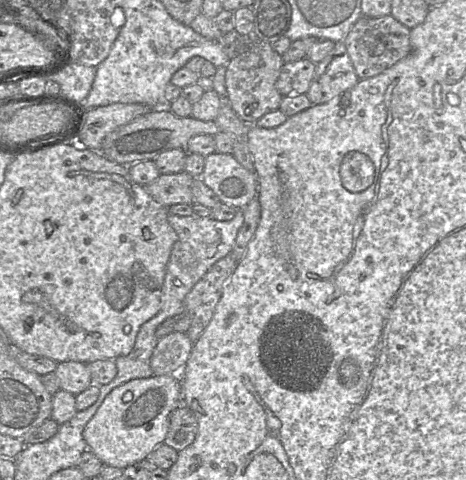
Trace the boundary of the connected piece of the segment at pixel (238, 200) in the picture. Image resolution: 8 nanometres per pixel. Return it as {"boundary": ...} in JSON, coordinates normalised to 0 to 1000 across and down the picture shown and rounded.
{"boundary":[[[461,317],[440,327],[429,369],[481,425],[521,435],[554,402],[545,356],[524,350],[498,321]]]}

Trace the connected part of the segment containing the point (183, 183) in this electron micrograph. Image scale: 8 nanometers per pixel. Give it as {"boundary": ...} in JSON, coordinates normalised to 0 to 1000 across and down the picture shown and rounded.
{"boundary":[[[391,356],[371,363],[343,363],[328,379],[305,388],[330,417],[354,431],[373,425],[412,427],[416,423],[412,406],[416,373],[412,365]]]}

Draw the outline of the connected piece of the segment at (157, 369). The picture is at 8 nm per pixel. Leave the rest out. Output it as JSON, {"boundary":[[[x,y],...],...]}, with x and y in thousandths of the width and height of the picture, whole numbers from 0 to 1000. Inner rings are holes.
{"boundary":[[[369,692],[339,708],[324,742],[326,783],[380,781],[399,758],[416,715],[395,692]]]}

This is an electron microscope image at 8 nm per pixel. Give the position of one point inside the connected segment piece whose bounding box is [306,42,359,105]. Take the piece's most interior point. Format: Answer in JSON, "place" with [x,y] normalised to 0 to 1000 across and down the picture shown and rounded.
{"place":[719,154]}

